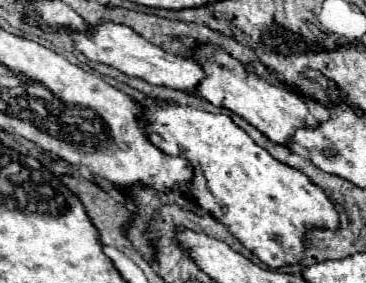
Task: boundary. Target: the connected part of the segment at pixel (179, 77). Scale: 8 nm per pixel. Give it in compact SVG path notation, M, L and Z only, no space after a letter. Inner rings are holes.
M99 22L95 26L95 32L71 32L71 38L75 42L75 48L83 52L89 60L107 64L127 76L137 76L149 84L165 86L171 90L181 90L187 94L193 94L199 82L205 78L205 70L199 62L191 58L183 58L177 54L169 54L161 50L159 46L153 46L145 38L141 38L137 32L133 32L129 26L113 24L113 22Z

